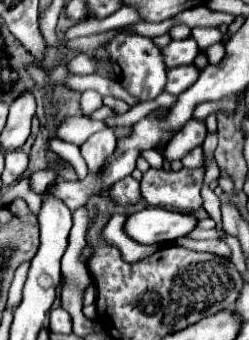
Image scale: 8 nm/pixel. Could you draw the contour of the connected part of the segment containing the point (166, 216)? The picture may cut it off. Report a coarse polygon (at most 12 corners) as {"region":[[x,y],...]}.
{"region":[[146,207],[124,231],[138,243],[170,243],[196,227],[196,217]]}

